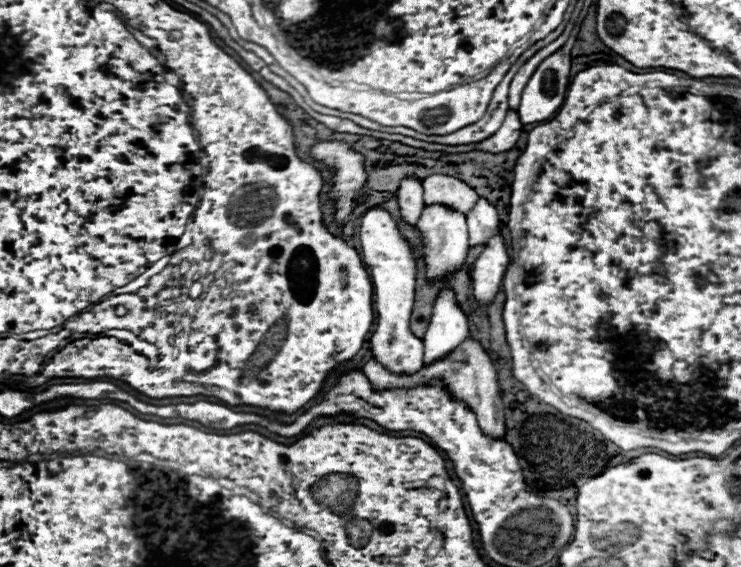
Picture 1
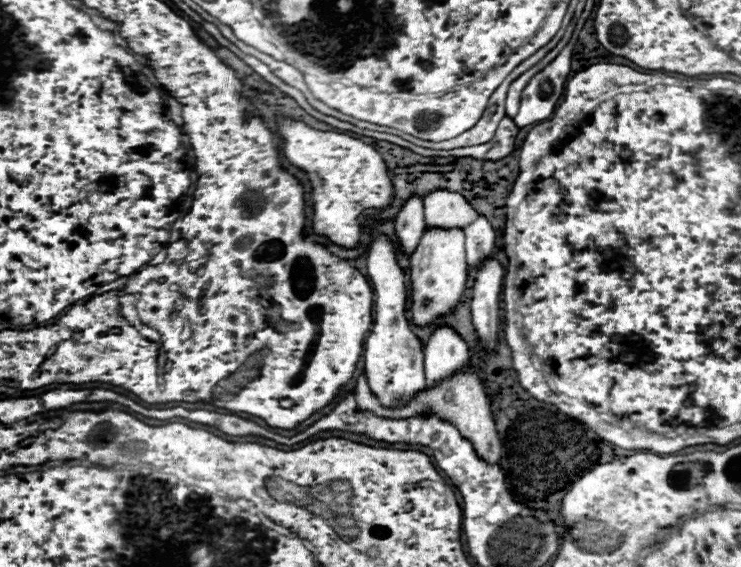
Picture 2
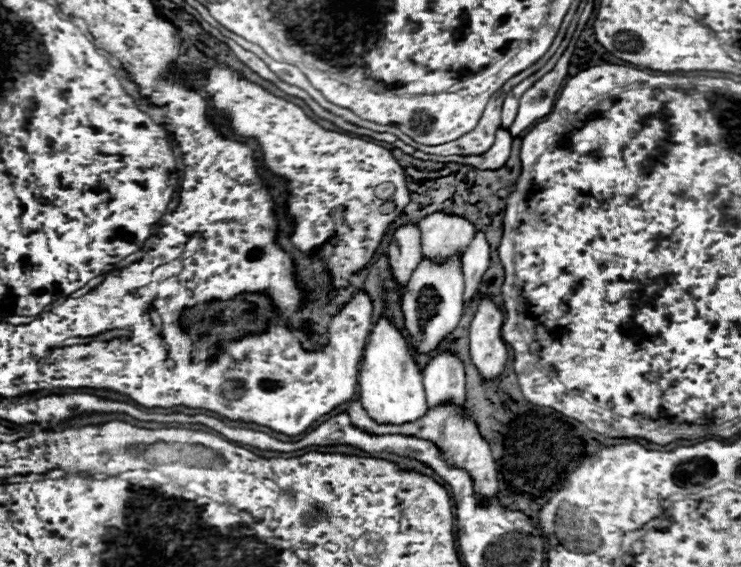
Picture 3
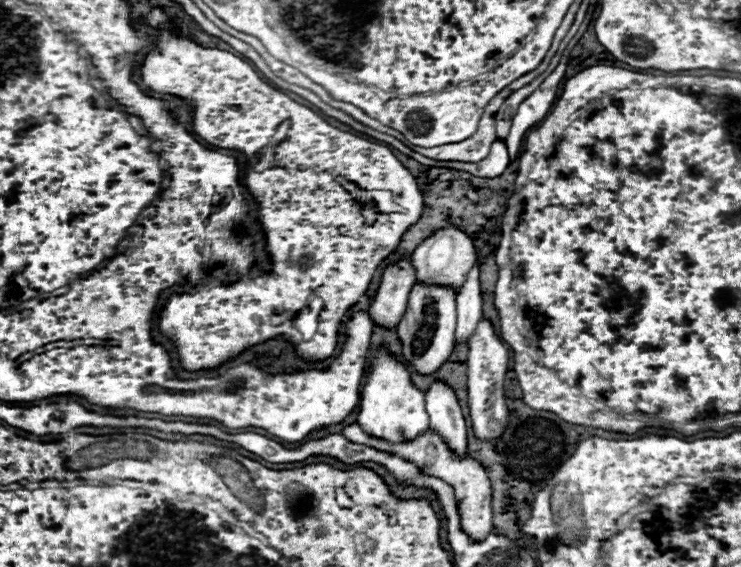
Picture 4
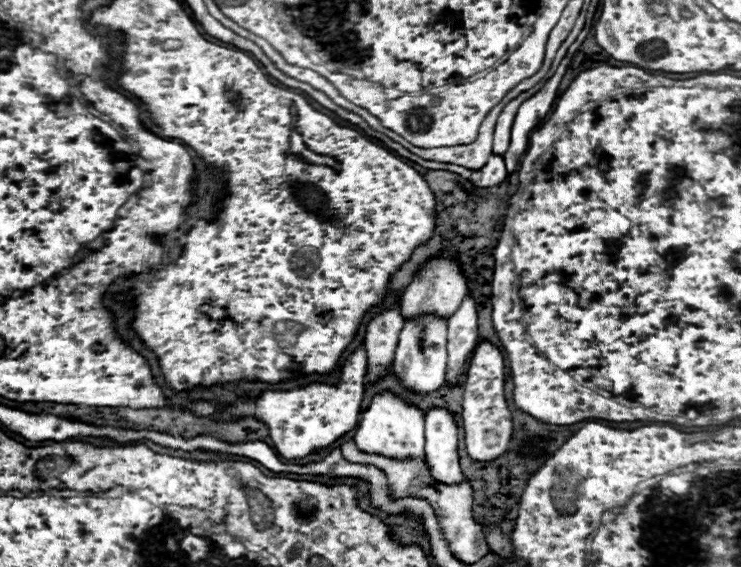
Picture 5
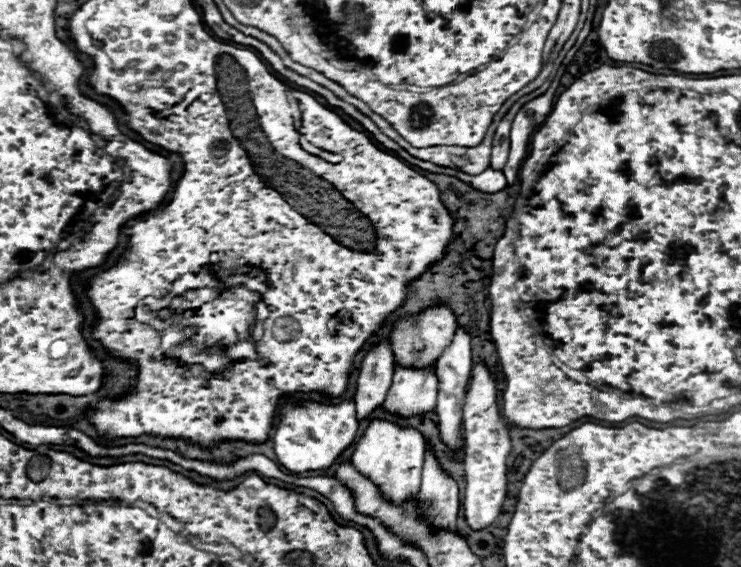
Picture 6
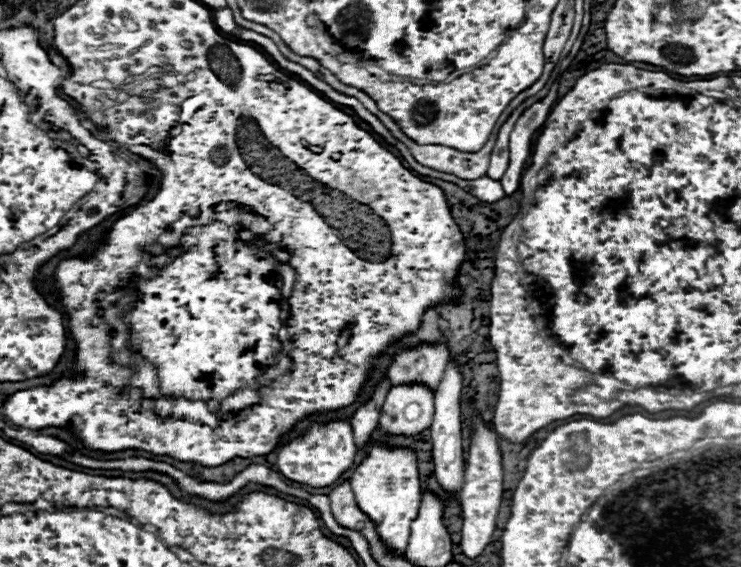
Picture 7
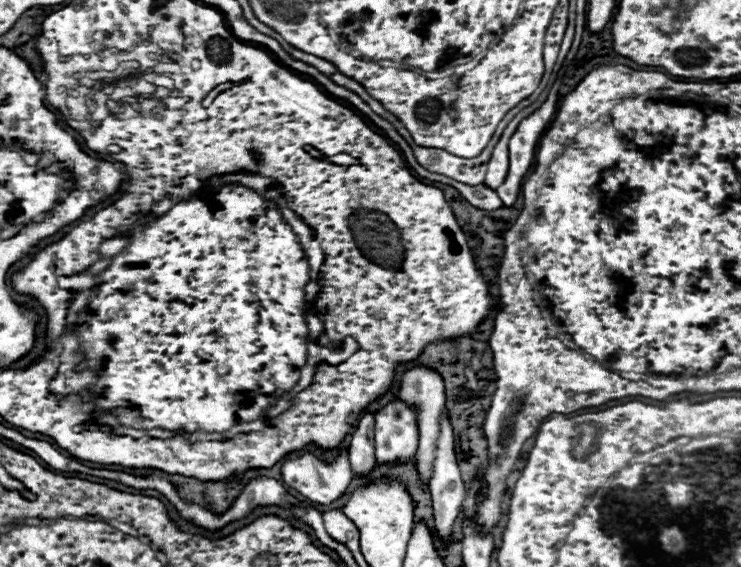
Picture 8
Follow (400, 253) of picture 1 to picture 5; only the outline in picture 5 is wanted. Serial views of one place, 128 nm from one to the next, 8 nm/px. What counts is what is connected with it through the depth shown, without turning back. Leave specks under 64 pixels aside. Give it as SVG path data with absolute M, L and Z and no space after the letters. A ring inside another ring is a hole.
M376 394L370 408L362 414L362 420L354 432L354 440L360 452L380 454L386 458L420 458L424 456L424 414L392 394Z

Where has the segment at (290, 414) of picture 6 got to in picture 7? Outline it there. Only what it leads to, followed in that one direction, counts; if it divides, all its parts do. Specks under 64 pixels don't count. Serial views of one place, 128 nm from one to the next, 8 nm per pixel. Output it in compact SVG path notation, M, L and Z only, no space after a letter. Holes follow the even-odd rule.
M334 420L330 424L312 424L300 436L288 440L278 452L278 470L284 478L310 486L326 488L334 486L338 478L352 466L356 456L356 444L352 436L352 426L348 420Z

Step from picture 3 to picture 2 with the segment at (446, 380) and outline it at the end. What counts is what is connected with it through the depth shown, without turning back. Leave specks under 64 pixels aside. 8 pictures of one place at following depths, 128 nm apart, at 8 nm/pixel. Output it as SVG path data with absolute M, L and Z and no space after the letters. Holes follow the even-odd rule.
M440 326L424 348L426 386L434 386L468 368L468 346L448 326Z

